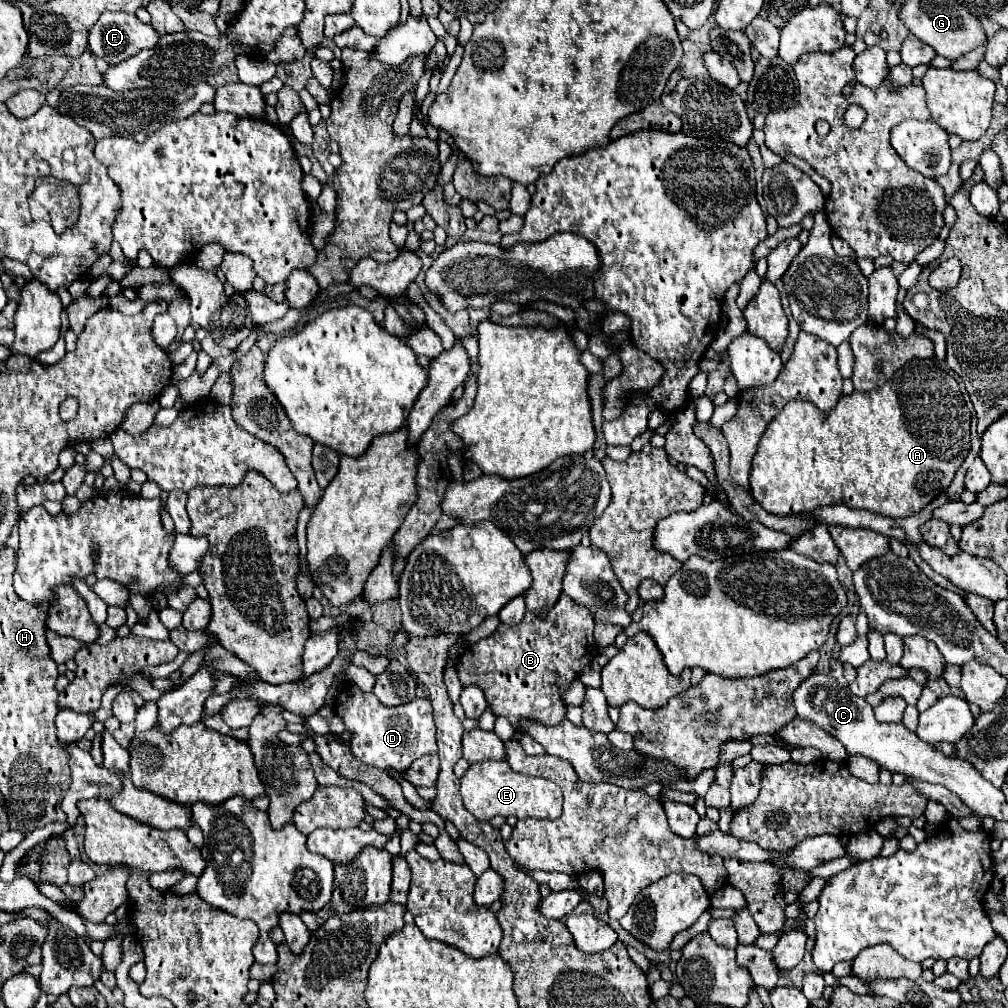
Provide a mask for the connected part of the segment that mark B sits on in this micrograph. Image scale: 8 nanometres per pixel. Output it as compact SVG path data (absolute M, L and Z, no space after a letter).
M560 594L558 602L546 616L536 616L528 610L520 624L514 626L500 624L490 638L484 638L468 646L464 654L458 658L458 666L456 666L460 682L464 686L478 684L484 690L486 702L490 704L494 714L506 716L512 722L514 730L520 730L518 726L520 718L534 718L542 724L560 724L566 712L566 706L562 702L562 692L580 674L580 670L588 662L592 662L598 654L598 646L592 632L594 632L594 618L590 616L590 610L570 600L570 596Z

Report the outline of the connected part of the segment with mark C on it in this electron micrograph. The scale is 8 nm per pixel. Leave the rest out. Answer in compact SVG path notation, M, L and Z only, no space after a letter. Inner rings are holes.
M812 674L806 678L792 696L792 704L796 708L796 716L802 720L810 720L812 724L818 724L824 732L830 732L840 744L844 744L848 756L860 754L868 760L874 760L880 768L886 768L888 772L898 772L914 780L926 780L930 784L940 784L954 792L964 804L968 804L968 782L986 782L980 772L970 764L956 760L954 756L944 756L940 750L936 750L932 744L926 744L924 740L918 740L916 732L910 732L902 728L902 722L898 724L882 724L874 718L872 706L852 692L836 686L836 682L830 676L824 674Z

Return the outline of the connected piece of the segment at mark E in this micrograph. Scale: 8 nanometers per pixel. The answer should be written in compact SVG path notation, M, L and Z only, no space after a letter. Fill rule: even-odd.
M484 760L480 764L472 764L466 774L460 778L460 794L466 810L478 820L486 822L494 816L516 816L524 818L558 818L562 814L562 790L558 784L546 778L522 776L510 770L508 762Z

